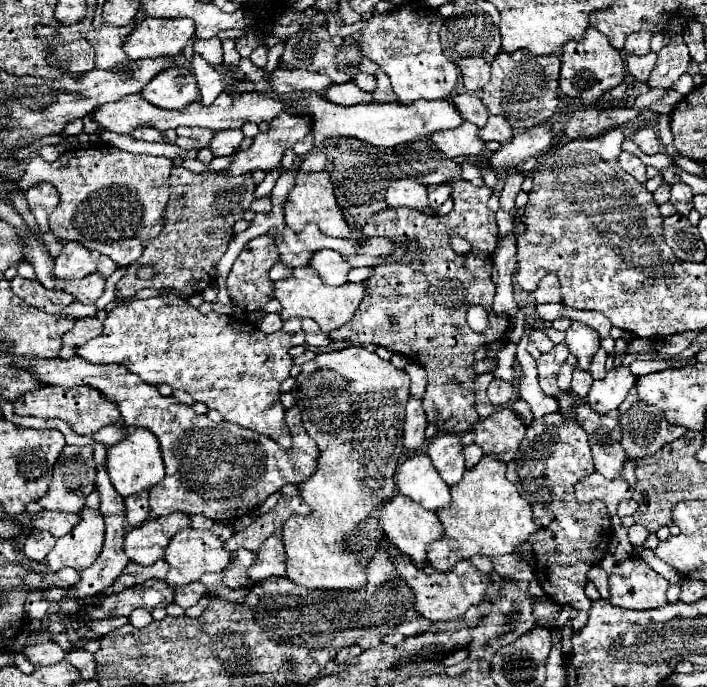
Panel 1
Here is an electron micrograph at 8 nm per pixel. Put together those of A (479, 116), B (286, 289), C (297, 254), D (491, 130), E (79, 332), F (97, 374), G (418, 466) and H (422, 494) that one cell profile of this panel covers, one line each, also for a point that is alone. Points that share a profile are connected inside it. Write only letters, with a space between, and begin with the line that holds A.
A
B
C
D
E
F
G H

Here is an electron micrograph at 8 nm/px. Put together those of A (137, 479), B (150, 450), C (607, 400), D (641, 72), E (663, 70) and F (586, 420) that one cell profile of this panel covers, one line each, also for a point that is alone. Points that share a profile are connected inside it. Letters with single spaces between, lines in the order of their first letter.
A B
C
D
E
F

